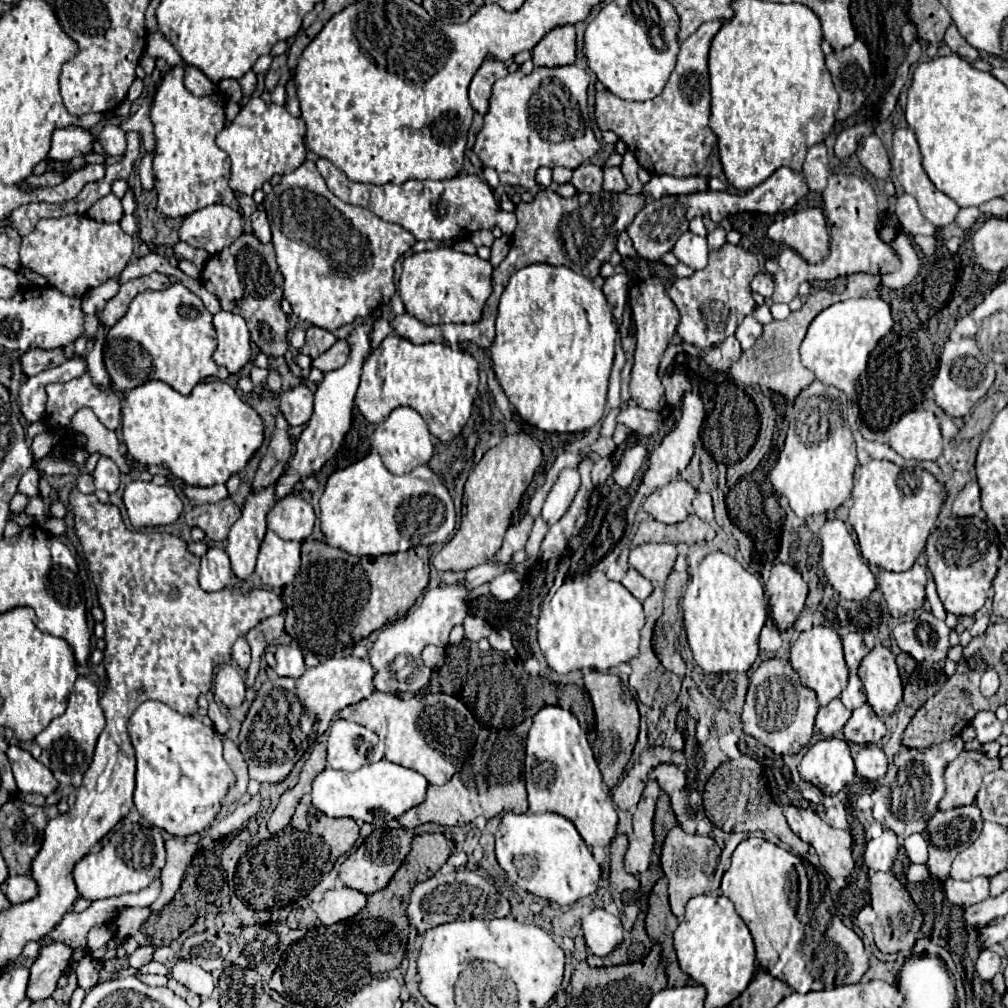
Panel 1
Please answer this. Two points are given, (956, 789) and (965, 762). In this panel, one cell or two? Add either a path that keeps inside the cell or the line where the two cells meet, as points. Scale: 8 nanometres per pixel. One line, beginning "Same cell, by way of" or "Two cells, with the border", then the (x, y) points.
Same cell, by way of (963, 776)

